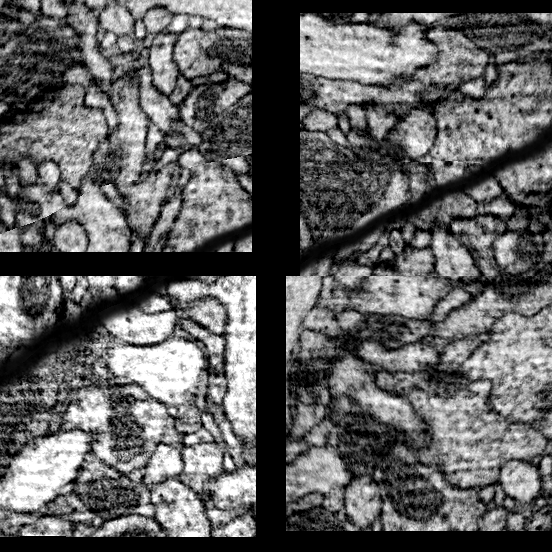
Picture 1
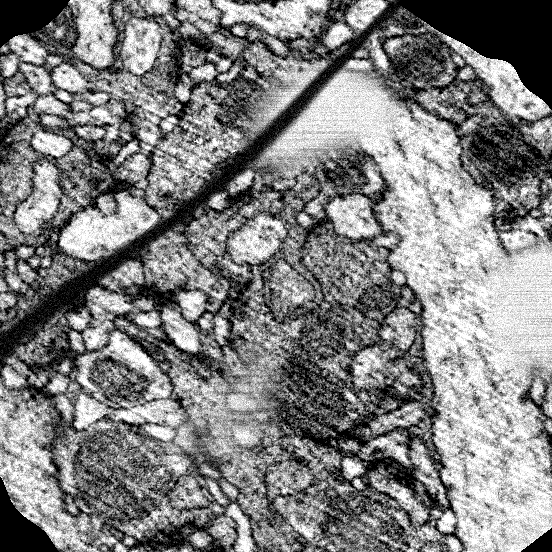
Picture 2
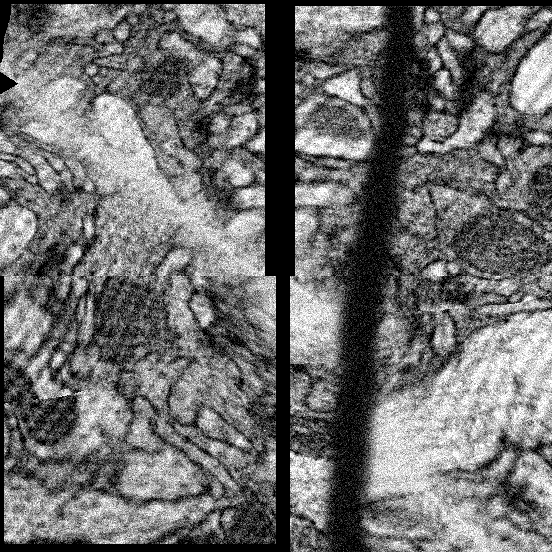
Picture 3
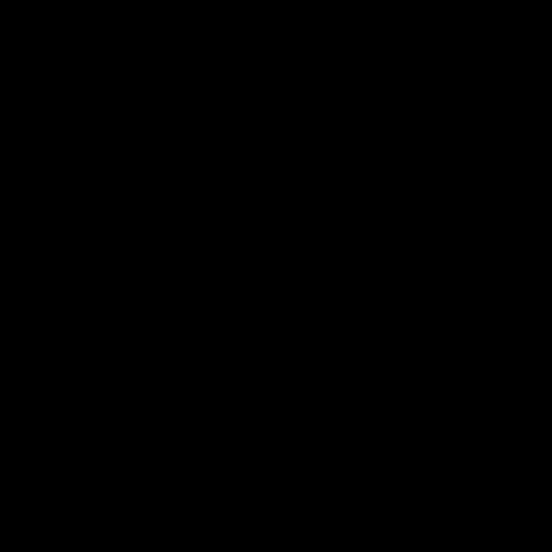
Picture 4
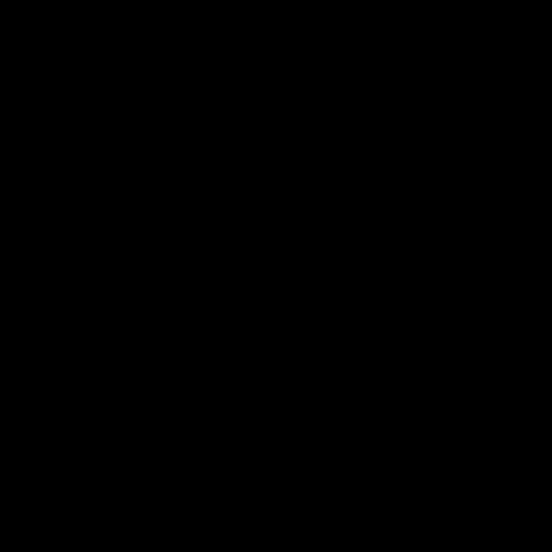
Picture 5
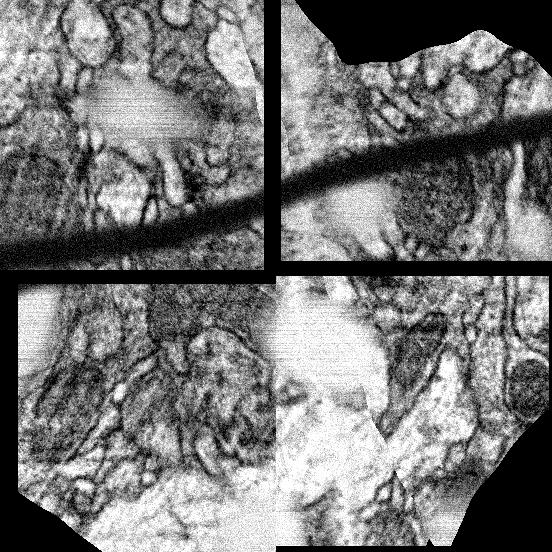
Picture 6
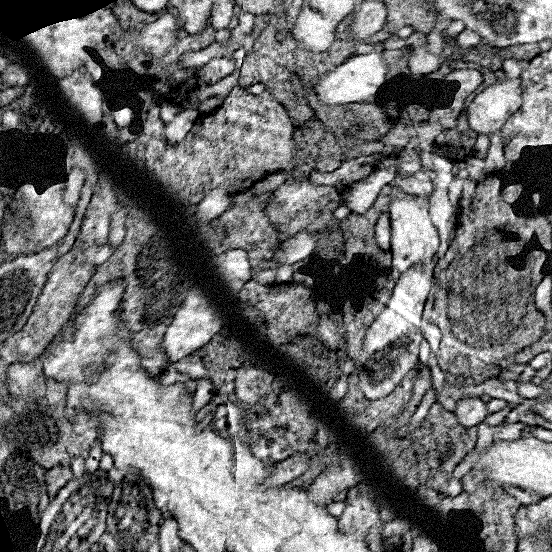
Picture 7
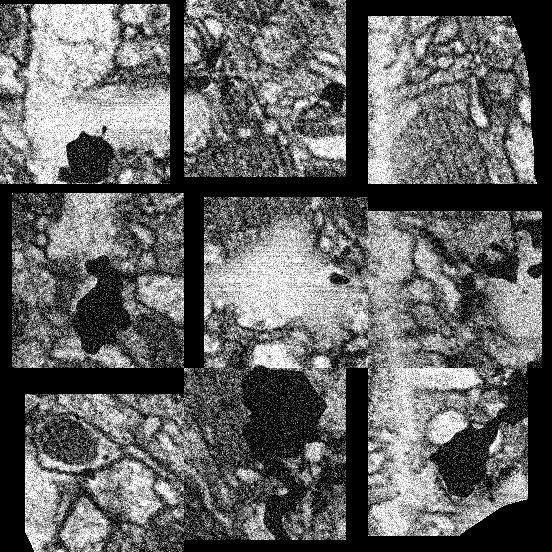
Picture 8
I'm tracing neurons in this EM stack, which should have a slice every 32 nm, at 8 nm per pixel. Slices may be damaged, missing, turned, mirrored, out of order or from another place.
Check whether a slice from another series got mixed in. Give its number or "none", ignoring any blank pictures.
1

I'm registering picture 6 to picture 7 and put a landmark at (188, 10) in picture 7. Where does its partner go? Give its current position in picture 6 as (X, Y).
(441, 67)

